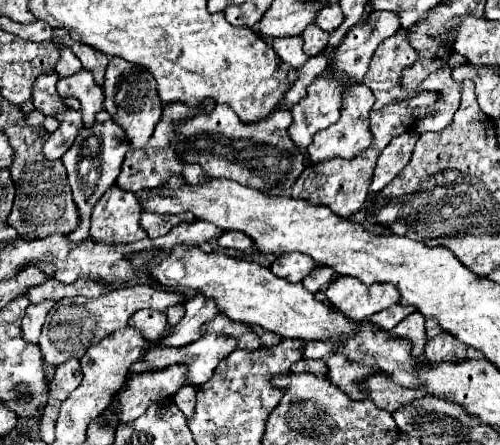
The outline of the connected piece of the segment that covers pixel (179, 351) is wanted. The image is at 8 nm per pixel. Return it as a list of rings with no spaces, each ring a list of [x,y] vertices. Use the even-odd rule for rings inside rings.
[[[205,334],[201,340],[185,346],[185,348],[161,348],[153,344],[143,358],[153,364],[155,370],[173,366],[173,364],[185,364],[189,368],[189,382],[201,386],[207,382],[219,360],[229,356],[237,348],[237,340],[231,336],[219,336],[219,334]]]

